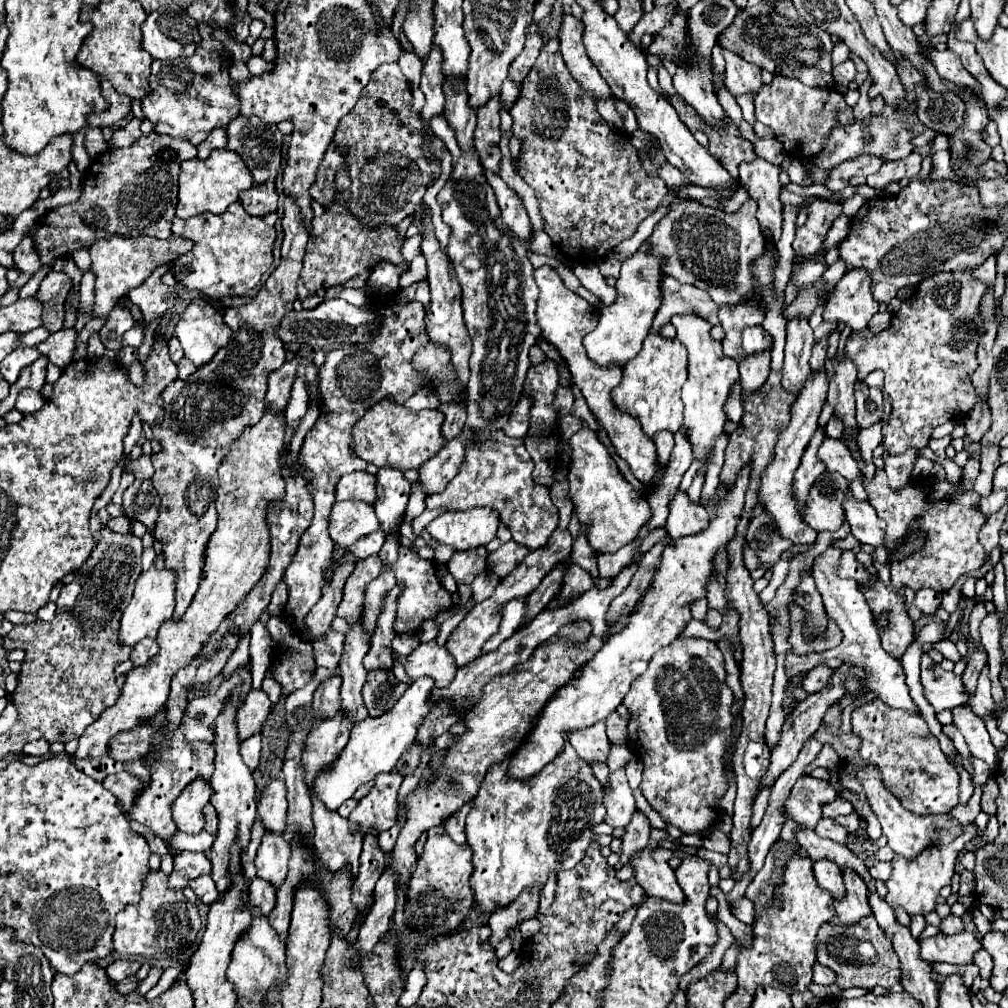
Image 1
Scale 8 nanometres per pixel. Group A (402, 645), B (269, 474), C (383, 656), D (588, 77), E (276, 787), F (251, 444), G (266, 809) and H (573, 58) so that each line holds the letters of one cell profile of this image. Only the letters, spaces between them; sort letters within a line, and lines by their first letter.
A
B F
C
D H
E G

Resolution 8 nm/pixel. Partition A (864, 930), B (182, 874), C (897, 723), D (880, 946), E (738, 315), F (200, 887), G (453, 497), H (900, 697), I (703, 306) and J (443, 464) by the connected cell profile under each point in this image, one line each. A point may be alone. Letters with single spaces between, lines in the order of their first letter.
A D
B
C
E
F
G
H
I
J

